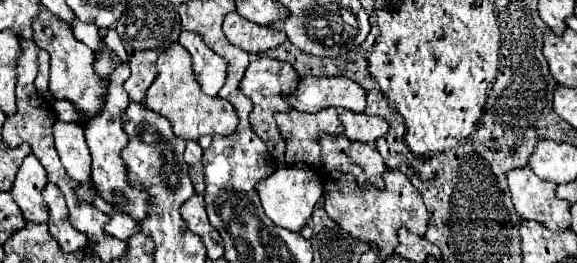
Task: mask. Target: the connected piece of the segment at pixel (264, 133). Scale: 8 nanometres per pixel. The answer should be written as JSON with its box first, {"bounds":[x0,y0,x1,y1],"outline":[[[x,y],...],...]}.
{"bounds":[239,57,299,157],"outline":[[[255,57],[241,83],[239,83],[239,89],[253,101],[253,111],[251,111],[251,125],[253,125],[253,131],[265,141],[269,143],[269,153],[273,157],[281,157],[285,153],[285,141],[277,129],[277,123],[273,119],[275,111],[289,111],[291,105],[283,99],[283,93],[289,93],[293,89],[297,89],[297,83],[299,83],[299,75],[295,73],[295,69],[289,65],[289,63],[283,63],[283,61],[275,61],[275,59],[269,59],[269,57]]]}

